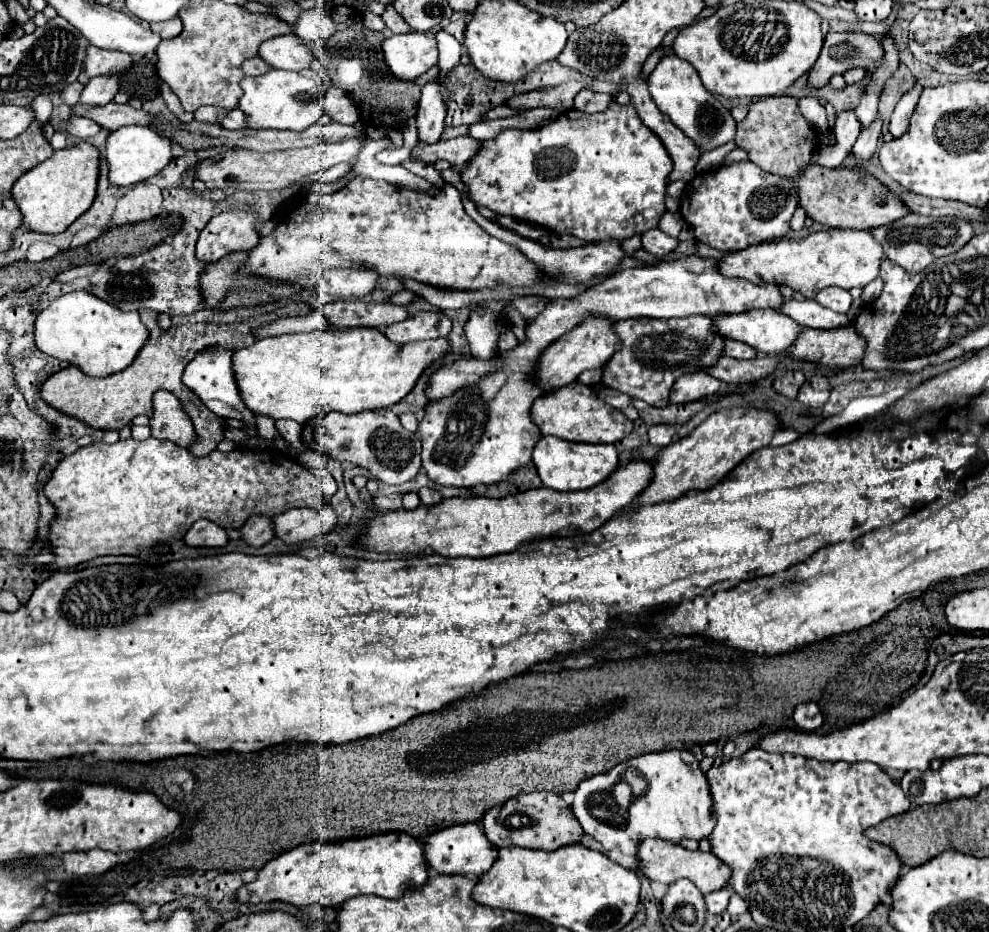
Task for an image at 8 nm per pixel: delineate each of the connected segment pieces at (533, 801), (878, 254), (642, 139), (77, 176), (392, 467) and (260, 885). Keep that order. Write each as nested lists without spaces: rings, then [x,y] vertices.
[[[531,792],[519,794],[505,804],[499,804],[485,812],[483,816],[483,832],[491,844],[497,848],[503,846],[521,846],[533,850],[557,850],[561,846],[579,842],[583,836],[583,828],[577,824],[571,808],[563,802],[563,798],[555,792]]]
[[[819,230],[801,236],[783,236],[769,244],[749,246],[737,252],[725,252],[717,258],[717,268],[727,278],[745,278],[753,284],[787,284],[805,298],[813,298],[821,288],[839,286],[845,290],[863,288],[879,274],[879,264],[885,260],[881,244],[869,232],[855,230]]]
[[[613,102],[599,114],[587,114],[573,108],[573,120],[567,114],[559,114],[557,120],[541,128],[509,128],[499,132],[493,140],[483,140],[477,154],[465,164],[461,180],[477,206],[491,208],[497,214],[543,226],[553,234],[569,234],[585,242],[621,242],[659,226],[665,214],[663,196],[671,168],[673,164],[669,164],[669,154],[661,148],[661,140],[637,120],[635,108],[631,104],[619,106]]]
[[[89,142],[57,150],[49,160],[41,162],[27,174],[23,174],[11,194],[23,214],[23,224],[35,232],[57,234],[65,232],[83,212],[87,212],[95,200],[99,180],[99,150]]]
[[[389,408],[381,412],[357,412],[357,416],[345,416],[341,412],[329,412],[315,420],[315,438],[319,450],[339,462],[351,462],[369,470],[371,478],[385,484],[405,484],[413,480],[421,468],[421,438],[401,426],[399,416]]]
[[[401,832],[373,834],[367,838],[349,838],[339,842],[301,844],[293,850],[269,860],[257,878],[237,890],[237,902],[287,902],[293,906],[321,904],[337,908],[345,900],[359,894],[373,894],[381,898],[401,898],[401,890],[417,888],[429,878],[429,868],[421,856],[421,844]]]

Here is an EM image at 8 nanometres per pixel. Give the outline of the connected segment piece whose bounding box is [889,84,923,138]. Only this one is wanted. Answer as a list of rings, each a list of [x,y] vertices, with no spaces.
[[[915,84],[907,94],[903,94],[903,98],[899,100],[899,104],[895,106],[893,114],[891,114],[891,122],[889,122],[889,132],[893,134],[893,138],[901,138],[907,128],[909,128],[909,118],[917,106],[919,94],[921,94],[923,86]]]

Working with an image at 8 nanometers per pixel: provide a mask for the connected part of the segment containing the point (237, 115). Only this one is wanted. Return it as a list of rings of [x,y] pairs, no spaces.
[[[233,108],[231,112],[227,112],[227,116],[221,118],[221,124],[229,130],[237,130],[237,128],[245,128],[245,114],[239,108]]]

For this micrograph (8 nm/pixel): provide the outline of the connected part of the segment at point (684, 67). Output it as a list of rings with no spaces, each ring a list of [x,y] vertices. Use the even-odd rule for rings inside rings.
[[[675,54],[661,58],[657,68],[649,74],[647,84],[649,84],[649,92],[651,92],[651,98],[655,100],[657,108],[665,116],[669,116],[669,120],[679,130],[683,130],[685,136],[693,144],[697,144],[697,148],[701,152],[715,150],[735,138],[737,128],[735,128],[735,120],[733,120],[729,108],[721,106],[721,102],[711,92],[705,92],[705,86],[701,84],[697,70],[689,62],[681,60]]]

